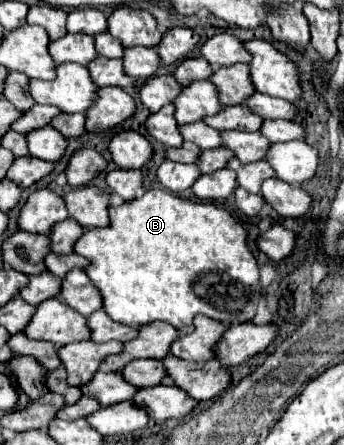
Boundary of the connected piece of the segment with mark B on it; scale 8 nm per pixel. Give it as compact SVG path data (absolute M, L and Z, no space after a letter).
M148 190L132 202L124 202L120 208L110 208L110 226L86 230L74 244L74 252L92 262L86 268L86 274L102 292L104 310L110 318L128 326L162 320L192 334L192 320L196 314L228 324L242 324L254 318L258 302L264 298L264 290L260 286L256 256L252 254L246 236L246 228L224 208L190 202L168 190Z

